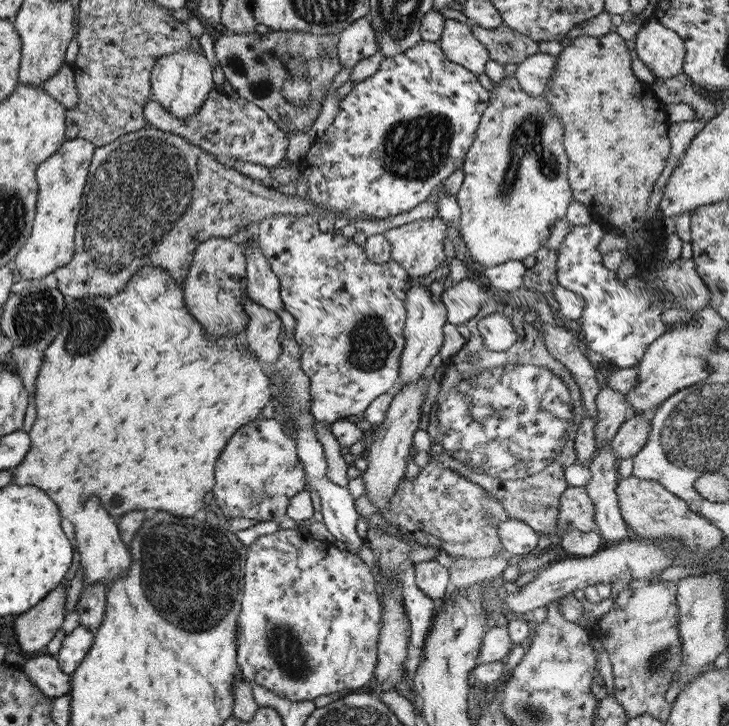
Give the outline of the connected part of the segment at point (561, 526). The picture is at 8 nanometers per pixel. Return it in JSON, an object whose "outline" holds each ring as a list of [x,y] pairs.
{"outline":[[[568,486],[560,496],[555,535],[560,538],[571,528],[579,532],[596,531],[594,504],[584,486]]]}

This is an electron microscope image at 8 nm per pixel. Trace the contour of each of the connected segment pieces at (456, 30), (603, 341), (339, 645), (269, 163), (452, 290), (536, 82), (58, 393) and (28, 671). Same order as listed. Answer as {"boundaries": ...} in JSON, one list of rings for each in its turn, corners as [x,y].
{"boundaries":[[[[444,19],[437,44],[445,58],[464,66],[475,76],[483,72],[483,65],[490,60],[487,49],[472,36],[469,27],[455,19]]],[[[595,220],[585,226],[571,225],[570,231],[565,235],[558,249],[555,250],[558,254],[556,260],[557,285],[573,291],[584,300],[584,309],[579,320],[587,350],[601,354],[602,358],[610,360],[618,369],[628,369],[637,367],[649,344],[659,338],[672,325],[665,323],[661,317],[663,311],[672,308],[672,300],[664,298],[664,294],[652,284],[652,280],[644,280],[644,278],[636,275],[621,285],[616,279],[615,272],[605,269],[601,263],[602,254],[599,253],[597,244],[599,244],[604,233],[601,224]]],[[[278,528],[275,533],[259,535],[246,547],[243,570],[244,585],[235,631],[235,664],[240,668],[245,682],[258,684],[281,698],[297,702],[302,700],[312,701],[317,696],[333,694],[333,692],[341,692],[341,690],[351,691],[371,680],[377,663],[376,648],[380,633],[381,602],[376,576],[356,554],[353,555],[347,550],[339,550],[330,541],[316,540],[305,529],[281,530]]],[[[227,81],[213,85],[201,106],[198,106],[197,112],[183,120],[173,116],[153,100],[143,105],[143,116],[151,126],[183,137],[207,154],[227,156],[231,160],[242,160],[270,168],[279,164],[287,150],[285,133],[264,110],[241,98]]],[[[469,278],[462,279],[440,294],[446,308],[446,322],[454,325],[467,322],[491,296]]],[[[536,53],[515,66],[514,77],[528,95],[537,97],[545,90],[549,79],[552,79],[555,65],[555,57]]],[[[140,266],[130,277],[129,280],[125,283],[125,286],[120,290],[120,292],[115,293],[113,296],[108,297],[87,297],[86,299],[76,298],[76,299],[67,299],[66,303],[63,307],[61,316],[60,316],[60,329],[59,332],[55,335],[55,338],[49,343],[49,346],[44,350],[43,364],[39,367],[36,380],[35,380],[35,393],[33,394],[33,406],[35,406],[35,410],[37,410],[37,416],[35,416],[35,421],[33,421],[33,430],[29,430],[27,434],[29,434],[29,440],[31,440],[31,448],[29,448],[29,452],[25,454],[25,458],[23,458],[23,462],[17,465],[12,470],[12,480],[11,483],[16,484],[17,486],[23,485],[31,485],[37,486],[37,488],[41,488],[45,494],[49,494],[49,498],[53,498],[53,502],[57,504],[57,508],[59,508],[59,518],[63,520],[63,518],[69,518],[69,522],[73,524],[73,514],[75,514],[75,510],[77,510],[77,502],[81,500],[81,508],[83,508],[83,502],[87,502],[87,498],[89,498],[89,494],[93,494],[93,496],[97,496],[99,498],[99,502],[101,502],[101,506],[107,510],[107,514],[113,518],[113,516],[117,516],[117,518],[121,518],[121,514],[125,514],[125,512],[129,512],[129,510],[147,510],[147,508],[153,508],[153,510],[165,510],[171,514],[171,516],[179,516],[179,517],[194,517],[198,516],[202,512],[203,508],[203,496],[205,496],[206,492],[212,490],[212,486],[214,485],[214,476],[213,476],[213,462],[217,460],[217,456],[221,455],[225,444],[231,438],[231,435],[239,429],[239,427],[243,425],[247,425],[247,423],[253,421],[254,419],[260,418],[261,409],[269,402],[269,398],[271,398],[271,390],[269,387],[269,378],[265,376],[265,374],[261,373],[261,366],[259,366],[259,360],[257,360],[256,356],[247,348],[242,335],[237,334],[229,335],[228,337],[206,337],[204,335],[204,328],[197,322],[197,319],[187,310],[187,307],[184,303],[183,298],[183,289],[181,283],[175,283],[176,280],[171,278],[167,271],[164,271],[162,268],[157,266]]],[[[44,654],[31,658],[21,665],[20,670],[47,698],[70,692],[70,675],[61,672],[54,656]]]]}

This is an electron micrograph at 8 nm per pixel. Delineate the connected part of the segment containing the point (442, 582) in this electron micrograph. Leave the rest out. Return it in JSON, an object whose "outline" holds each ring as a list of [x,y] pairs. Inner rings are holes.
{"outline":[[[435,560],[416,562],[411,567],[414,570],[414,583],[425,596],[432,598],[436,603],[447,596],[450,589],[446,568]]]}

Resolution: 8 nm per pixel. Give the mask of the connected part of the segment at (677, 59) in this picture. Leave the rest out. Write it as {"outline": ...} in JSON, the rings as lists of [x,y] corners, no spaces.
{"outline":[[[653,19],[635,33],[635,53],[656,78],[669,78],[682,71],[685,50],[681,37]]]}

